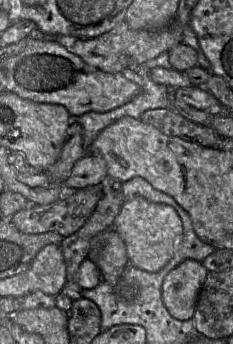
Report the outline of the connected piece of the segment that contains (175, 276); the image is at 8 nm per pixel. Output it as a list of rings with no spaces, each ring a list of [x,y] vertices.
[[[184,259],[163,274],[158,283],[158,300],[170,318],[188,320],[195,292],[207,272],[199,261]]]

